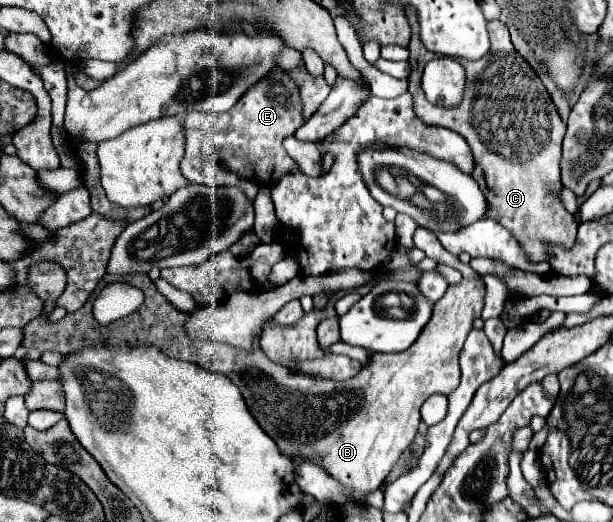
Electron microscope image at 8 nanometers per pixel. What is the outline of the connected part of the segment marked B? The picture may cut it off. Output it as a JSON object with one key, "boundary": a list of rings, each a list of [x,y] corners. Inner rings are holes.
{"boundary":[[[106,273],[84,307],[76,313],[68,313],[60,321],[50,321],[48,311],[44,311],[40,317],[30,321],[30,325],[22,329],[22,347],[66,355],[84,345],[102,341],[112,345],[152,345],[168,357],[192,361],[204,369],[222,373],[240,389],[248,411],[264,433],[276,441],[282,455],[294,459],[302,457],[320,465],[342,487],[350,489],[350,503],[364,505],[366,497],[384,485],[400,455],[410,447],[420,425],[422,403],[434,393],[448,395],[460,385],[458,355],[472,331],[472,321],[480,317],[484,309],[484,297],[486,285],[482,279],[462,279],[458,285],[450,285],[442,301],[434,305],[426,329],[422,329],[418,341],[410,349],[402,353],[374,353],[360,375],[346,381],[314,381],[312,377],[290,373],[262,353],[258,337],[254,337],[256,345],[250,351],[210,341],[192,341],[184,327],[190,313],[178,311],[162,293],[158,293],[146,273]],[[112,281],[136,285],[144,291],[146,299],[136,313],[110,325],[100,325],[92,315],[92,303],[100,289]]]}

